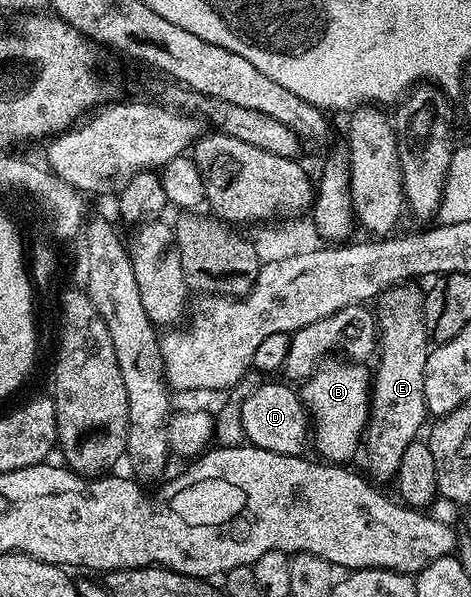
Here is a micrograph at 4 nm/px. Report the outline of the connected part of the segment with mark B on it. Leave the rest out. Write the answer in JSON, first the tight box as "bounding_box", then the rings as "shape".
{"bounding_box":[301,360,373,464],"shape":[[[328,360],[311,373],[310,378],[301,386],[301,397],[304,408],[310,417],[310,433],[313,435],[313,450],[320,459],[331,464],[347,464],[355,453],[360,453],[361,439],[367,429],[371,392],[373,389],[373,374],[363,364],[352,364],[347,360]]]}

